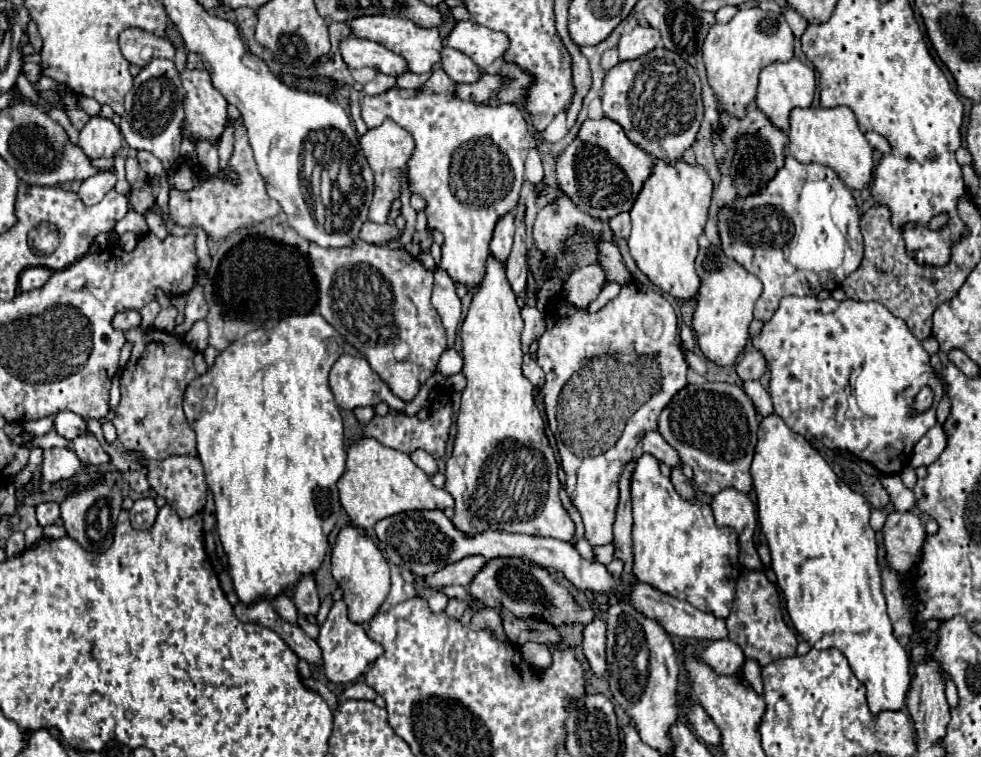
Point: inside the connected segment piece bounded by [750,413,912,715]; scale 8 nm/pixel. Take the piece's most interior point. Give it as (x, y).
(823, 549)

